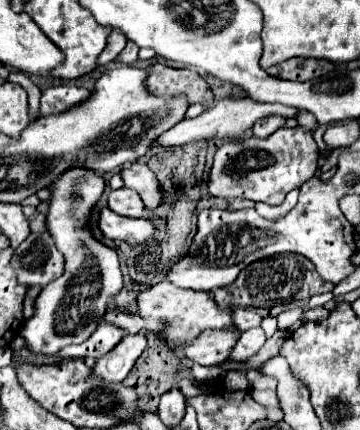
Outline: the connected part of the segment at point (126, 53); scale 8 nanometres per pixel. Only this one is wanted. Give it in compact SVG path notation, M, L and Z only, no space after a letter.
M127 44L123 48L123 52L119 54L117 62L121 62L121 64L133 64L137 60L137 54L139 54L139 46L137 44Z

